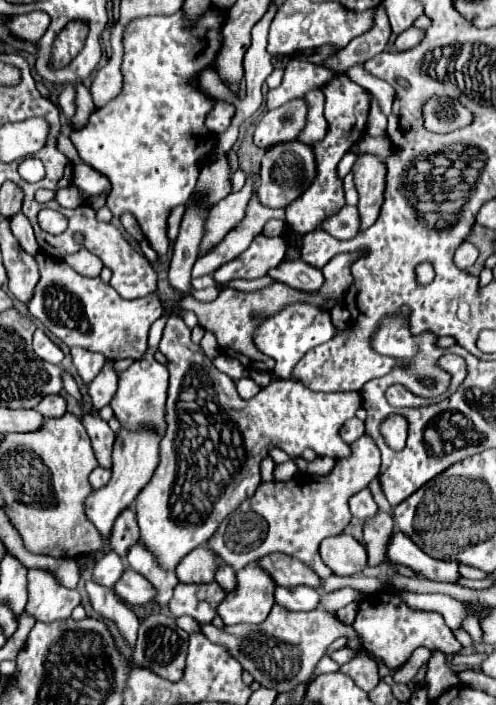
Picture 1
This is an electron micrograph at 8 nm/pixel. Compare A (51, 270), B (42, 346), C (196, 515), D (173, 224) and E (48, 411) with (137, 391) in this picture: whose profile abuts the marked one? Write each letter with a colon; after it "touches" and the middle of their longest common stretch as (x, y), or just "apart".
A: touches (147, 339)
B: apart
C: touches (165, 400)
D: apart
E: apart

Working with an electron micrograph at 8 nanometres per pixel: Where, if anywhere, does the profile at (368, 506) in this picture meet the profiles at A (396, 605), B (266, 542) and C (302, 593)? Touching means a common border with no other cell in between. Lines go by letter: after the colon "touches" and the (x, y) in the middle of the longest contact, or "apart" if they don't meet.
A: apart
B: touches (350, 497)
C: apart

